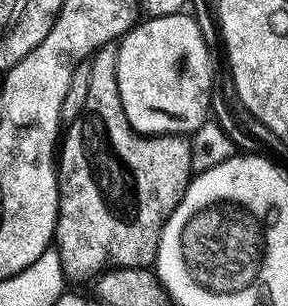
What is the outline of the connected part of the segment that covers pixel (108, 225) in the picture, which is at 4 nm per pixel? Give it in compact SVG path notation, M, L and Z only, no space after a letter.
M111 42L103 45L88 60L89 76L85 83L85 104L81 107L81 112L73 119L73 124L68 124L63 138L59 143L59 162L57 164L57 192L59 201L57 202L57 234L55 236L55 250L61 258L61 268L70 280L85 279L88 275L92 277L100 276L110 269L119 267L149 267L156 260L159 237L163 233L163 225L171 217L175 205L183 197L183 193L189 188L189 180L193 178L195 172L191 165L191 149L189 139L180 135L141 135L127 121L123 113L123 105L119 101L119 89L117 88L117 43Z

